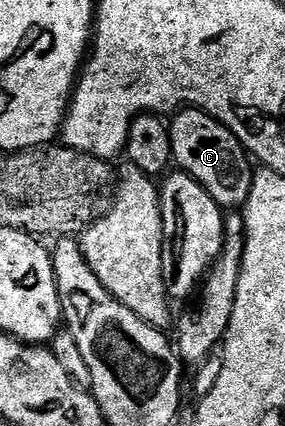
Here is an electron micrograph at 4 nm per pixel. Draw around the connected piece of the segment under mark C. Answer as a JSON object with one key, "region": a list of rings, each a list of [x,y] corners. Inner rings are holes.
{"region":[[[181,109],[171,119],[169,138],[172,141],[172,156],[175,165],[183,173],[198,180],[198,184],[202,184],[202,188],[210,192],[210,196],[218,205],[222,208],[244,206],[250,196],[254,166],[244,145],[219,120],[210,117],[202,110]]]}

